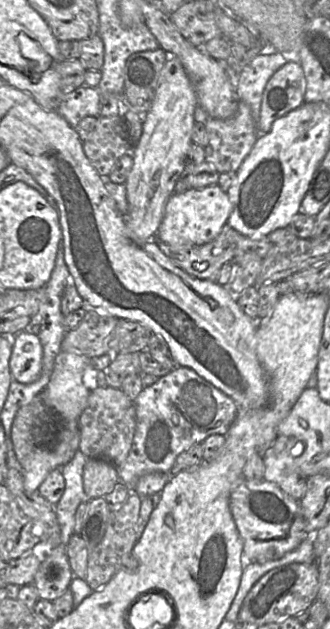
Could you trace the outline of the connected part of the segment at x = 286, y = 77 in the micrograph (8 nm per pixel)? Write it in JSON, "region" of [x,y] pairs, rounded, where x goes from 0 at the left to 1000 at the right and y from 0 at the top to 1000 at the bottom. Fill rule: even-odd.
{"region":[[[870,97],[812,127],[791,159],[785,211],[809,211],[833,191],[921,164],[924,122],[903,99]]]}

